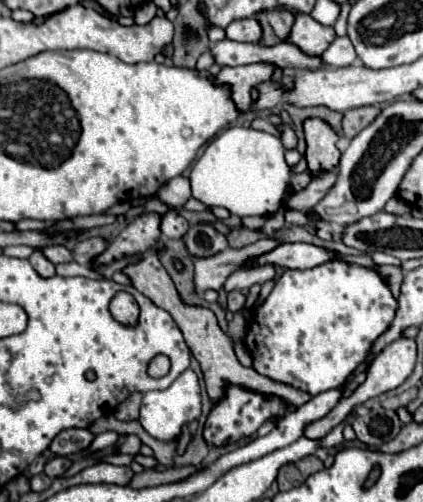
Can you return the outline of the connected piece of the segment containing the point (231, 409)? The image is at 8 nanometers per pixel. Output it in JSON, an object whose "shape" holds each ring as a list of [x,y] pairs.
{"shape":[[[229,386],[225,398],[219,400],[213,406],[213,410],[211,410],[211,414],[209,414],[207,422],[205,422],[203,436],[213,446],[223,446],[223,444],[229,444],[229,442],[237,442],[243,436],[251,436],[269,418],[283,418],[285,412],[287,412],[287,408],[275,396],[267,398],[263,394],[251,394],[251,390]]]}

